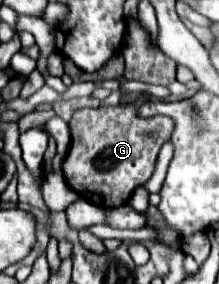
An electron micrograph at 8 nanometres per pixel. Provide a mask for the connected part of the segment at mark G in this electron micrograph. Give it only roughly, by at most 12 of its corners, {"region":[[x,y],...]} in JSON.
{"region":[[135,104],[83,108],[63,176],[123,206],[173,130]]}

